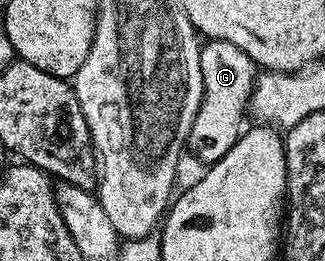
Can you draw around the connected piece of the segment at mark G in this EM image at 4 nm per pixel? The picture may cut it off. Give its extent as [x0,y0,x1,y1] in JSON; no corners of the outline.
[187,38,259,164]

